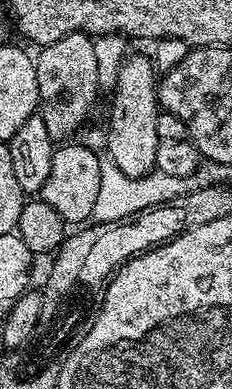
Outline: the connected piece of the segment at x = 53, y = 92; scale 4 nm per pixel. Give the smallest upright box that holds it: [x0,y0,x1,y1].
[36,34,99,140]

